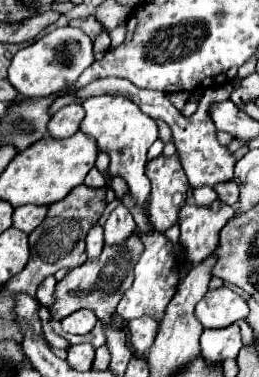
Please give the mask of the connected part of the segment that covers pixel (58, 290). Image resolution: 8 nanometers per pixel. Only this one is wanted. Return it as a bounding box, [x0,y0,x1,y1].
[53,231,143,323]

